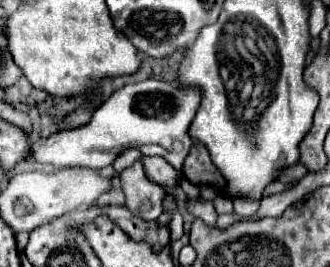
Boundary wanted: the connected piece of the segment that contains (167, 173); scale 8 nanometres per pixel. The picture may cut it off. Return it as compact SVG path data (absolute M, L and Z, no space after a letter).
M142 157L144 161L144 167L146 167L146 173L148 177L158 183L158 185L178 185L178 179L180 179L180 173L170 167L170 163L166 163L162 157Z

